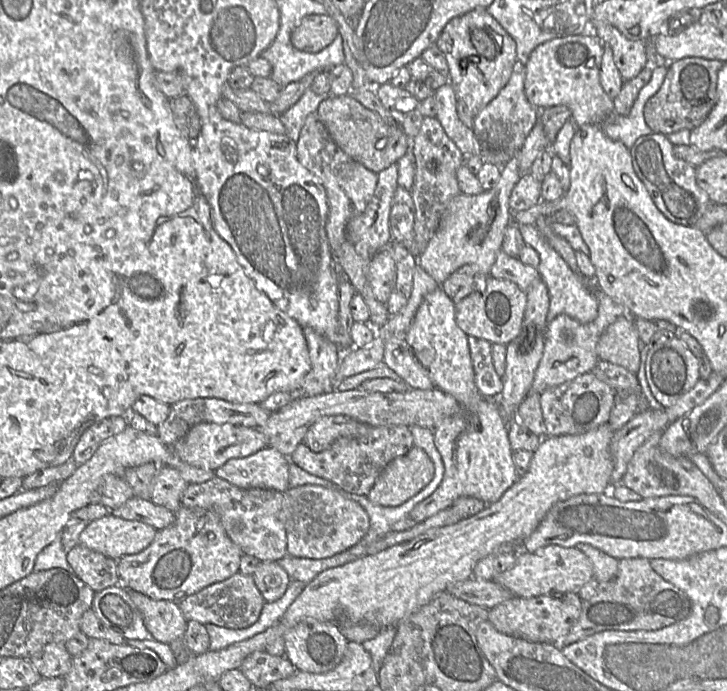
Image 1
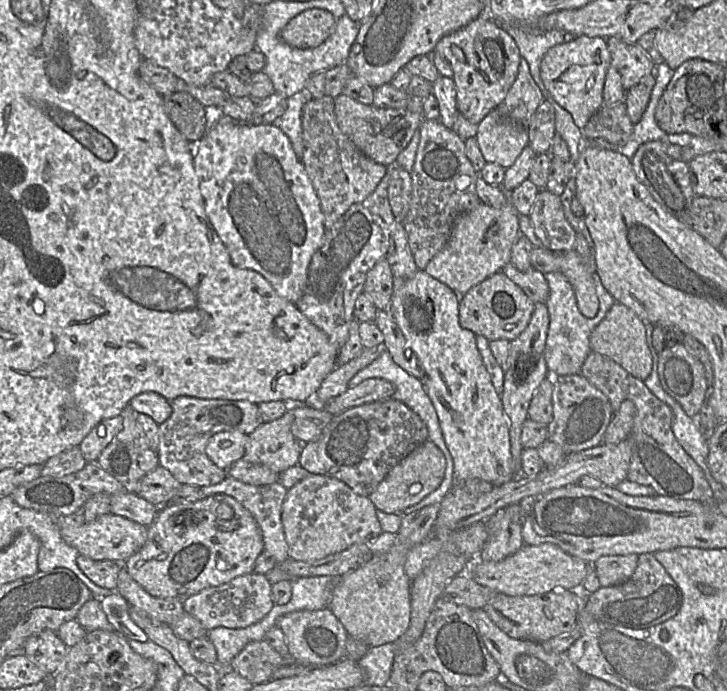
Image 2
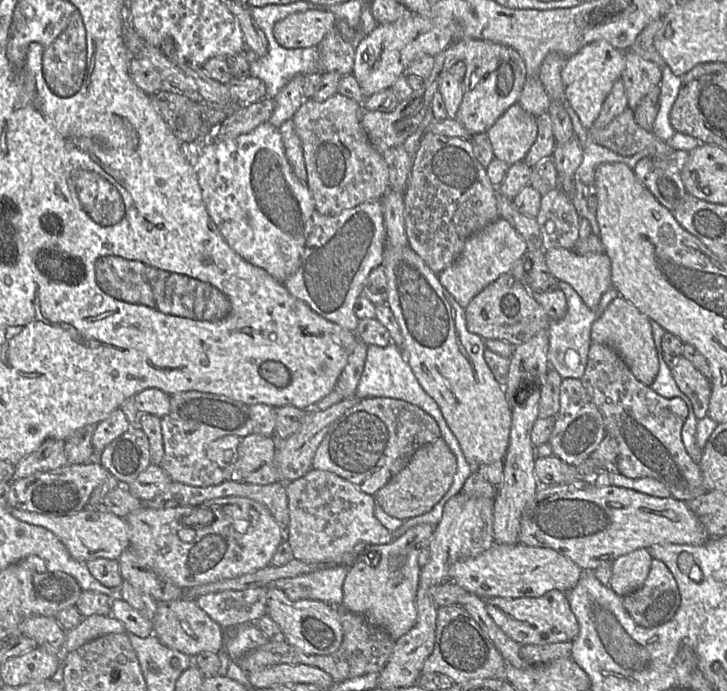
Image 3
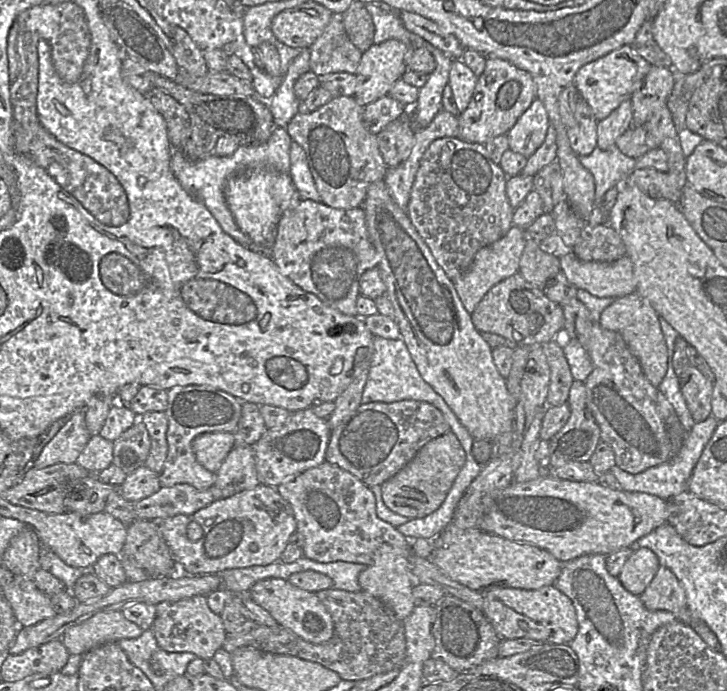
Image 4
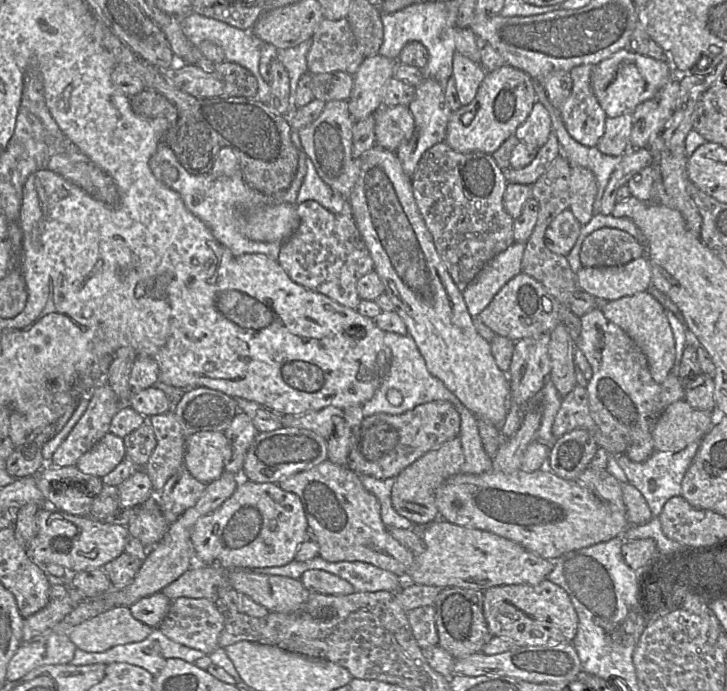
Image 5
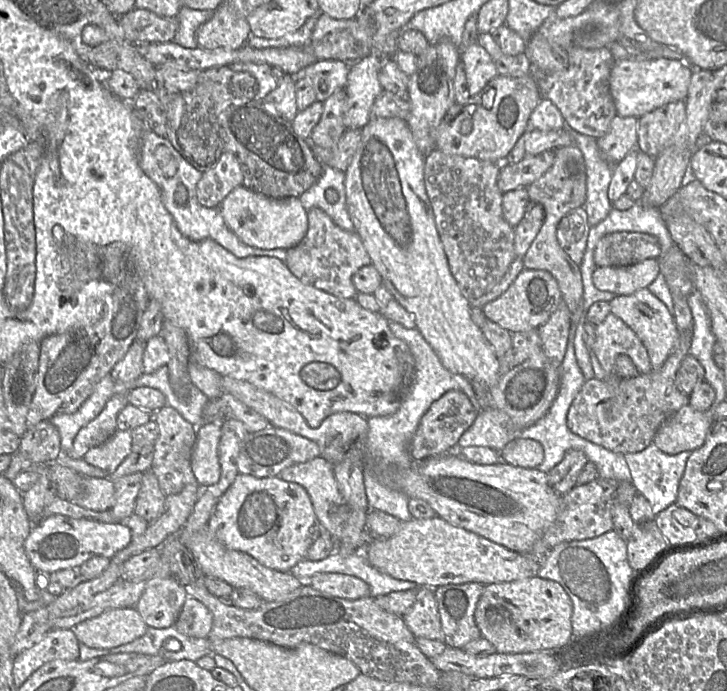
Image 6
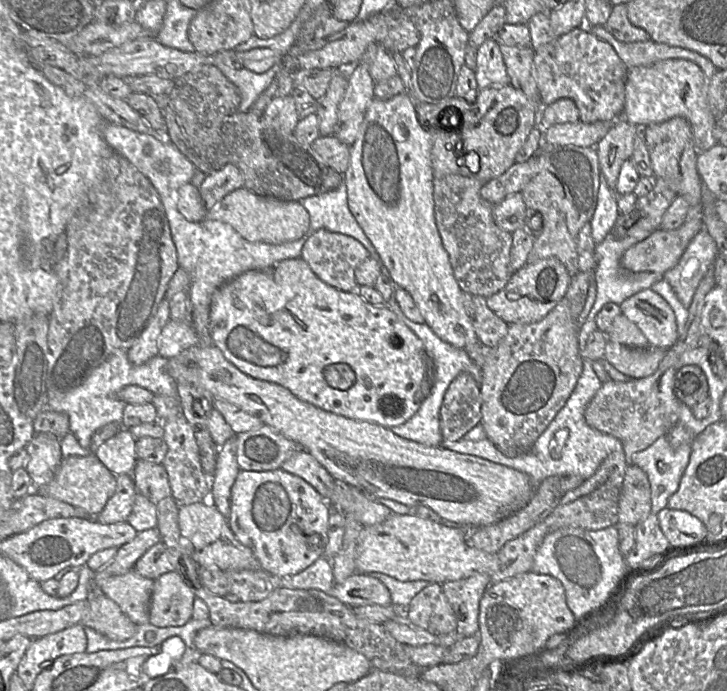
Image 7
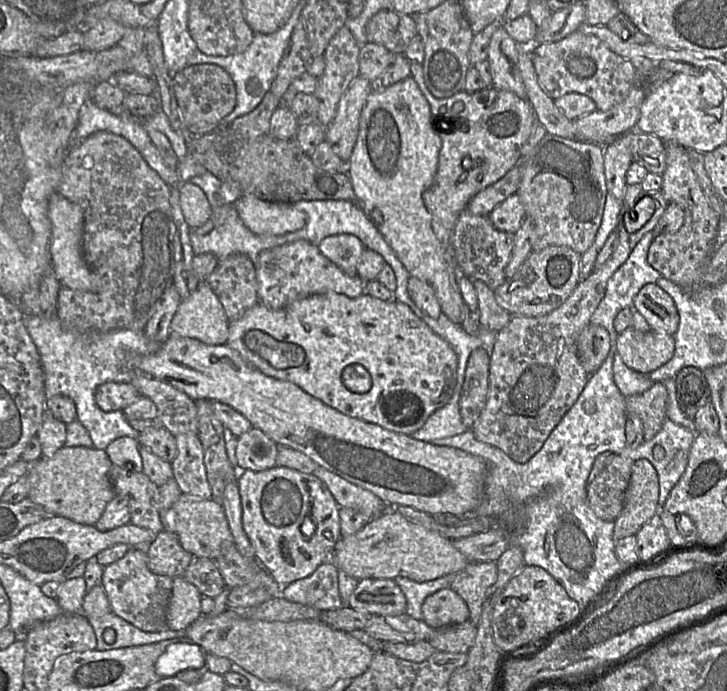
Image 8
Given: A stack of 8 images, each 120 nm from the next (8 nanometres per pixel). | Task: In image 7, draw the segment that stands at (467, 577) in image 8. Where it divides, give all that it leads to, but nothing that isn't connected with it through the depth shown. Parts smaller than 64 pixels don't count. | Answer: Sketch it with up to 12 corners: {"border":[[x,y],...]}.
{"border":[[490,575],[441,585],[461,637],[478,635]]}

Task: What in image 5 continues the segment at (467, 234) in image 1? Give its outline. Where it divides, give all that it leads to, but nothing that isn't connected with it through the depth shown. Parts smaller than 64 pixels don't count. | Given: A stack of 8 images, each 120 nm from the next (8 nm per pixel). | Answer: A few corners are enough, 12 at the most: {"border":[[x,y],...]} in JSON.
{"border":[[524,243],[488,261],[462,291],[477,317],[521,273]]}

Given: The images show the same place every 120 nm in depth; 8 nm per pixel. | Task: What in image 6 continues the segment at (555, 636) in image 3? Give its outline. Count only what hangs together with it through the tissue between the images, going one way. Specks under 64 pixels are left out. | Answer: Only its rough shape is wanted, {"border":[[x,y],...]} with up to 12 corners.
{"border":[[538,576],[484,587],[474,619],[497,653],[558,651],[572,601]]}

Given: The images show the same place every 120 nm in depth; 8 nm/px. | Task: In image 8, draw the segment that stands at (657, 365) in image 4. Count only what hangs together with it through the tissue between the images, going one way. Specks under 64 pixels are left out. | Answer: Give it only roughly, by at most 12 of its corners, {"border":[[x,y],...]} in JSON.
{"border":[[657,284],[641,288],[633,309],[657,332],[675,335],[679,314]]}

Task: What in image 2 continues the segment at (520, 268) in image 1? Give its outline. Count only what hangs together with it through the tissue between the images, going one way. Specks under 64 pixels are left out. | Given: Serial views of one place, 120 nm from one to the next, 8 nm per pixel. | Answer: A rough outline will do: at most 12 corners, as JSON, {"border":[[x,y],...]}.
{"border":[[511,262],[501,272],[532,302],[546,303],[549,287],[534,268],[520,271]]}

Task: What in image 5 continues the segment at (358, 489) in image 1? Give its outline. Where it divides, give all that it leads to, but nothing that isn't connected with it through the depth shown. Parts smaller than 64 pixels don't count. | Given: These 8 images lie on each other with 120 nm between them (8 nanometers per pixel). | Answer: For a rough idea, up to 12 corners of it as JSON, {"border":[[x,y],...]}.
{"border":[[447,401],[364,417],[347,467],[396,477],[459,436]]}

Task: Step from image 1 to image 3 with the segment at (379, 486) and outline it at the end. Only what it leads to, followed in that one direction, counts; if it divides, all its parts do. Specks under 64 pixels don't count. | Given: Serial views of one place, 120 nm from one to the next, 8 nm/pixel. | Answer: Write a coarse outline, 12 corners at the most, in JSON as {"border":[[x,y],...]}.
{"border":[[441,437],[374,495],[407,520],[446,494],[457,460]]}

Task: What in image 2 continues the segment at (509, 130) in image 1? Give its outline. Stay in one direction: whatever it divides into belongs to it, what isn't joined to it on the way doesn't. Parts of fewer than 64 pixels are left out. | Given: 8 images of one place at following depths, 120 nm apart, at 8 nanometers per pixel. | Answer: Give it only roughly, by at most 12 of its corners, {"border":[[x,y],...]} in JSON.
{"border":[[521,58],[515,81],[495,109],[528,127],[543,94]]}

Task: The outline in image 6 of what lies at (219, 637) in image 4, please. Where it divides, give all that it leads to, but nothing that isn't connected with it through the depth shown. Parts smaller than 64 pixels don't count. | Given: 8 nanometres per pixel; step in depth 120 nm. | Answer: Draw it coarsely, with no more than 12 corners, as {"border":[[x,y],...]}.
{"border":[[188,595],[173,625],[193,638],[208,638],[209,609]]}

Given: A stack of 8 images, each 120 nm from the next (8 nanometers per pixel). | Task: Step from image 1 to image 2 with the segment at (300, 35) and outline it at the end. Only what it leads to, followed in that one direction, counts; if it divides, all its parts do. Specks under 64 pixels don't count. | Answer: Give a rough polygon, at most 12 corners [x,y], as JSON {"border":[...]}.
{"border":[[309,9],[285,25],[280,39],[295,48],[315,48],[337,20]]}

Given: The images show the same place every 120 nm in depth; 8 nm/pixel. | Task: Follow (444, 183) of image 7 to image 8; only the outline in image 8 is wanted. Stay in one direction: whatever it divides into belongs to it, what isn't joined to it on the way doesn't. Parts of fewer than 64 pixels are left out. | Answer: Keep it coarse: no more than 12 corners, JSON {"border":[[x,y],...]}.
{"border":[[463,210],[452,246],[459,274],[504,283],[514,234]]}

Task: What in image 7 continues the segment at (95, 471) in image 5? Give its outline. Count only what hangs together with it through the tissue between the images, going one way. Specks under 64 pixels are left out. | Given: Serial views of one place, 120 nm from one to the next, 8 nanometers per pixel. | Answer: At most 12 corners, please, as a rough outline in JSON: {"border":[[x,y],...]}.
{"border":[[120,428],[93,453],[114,475],[132,474],[136,439]]}

